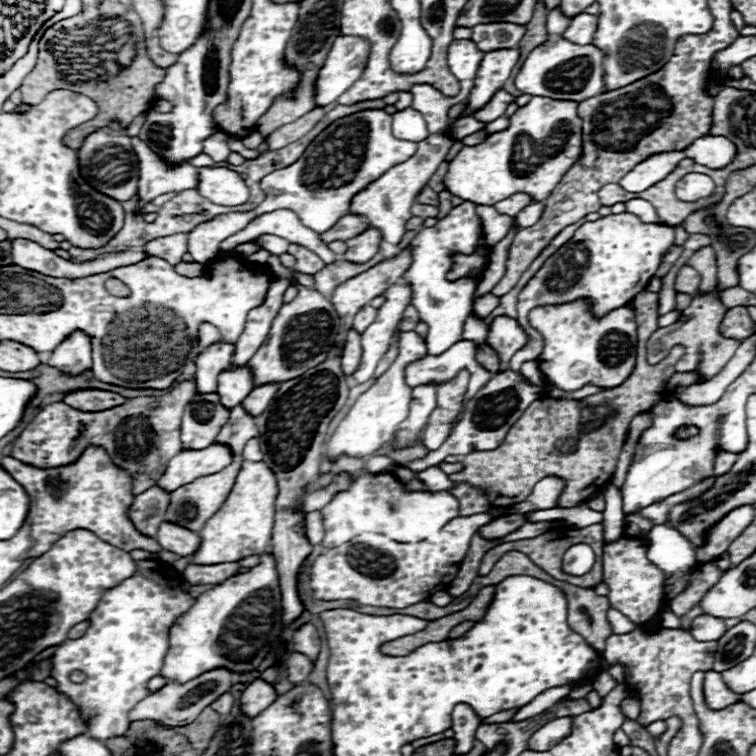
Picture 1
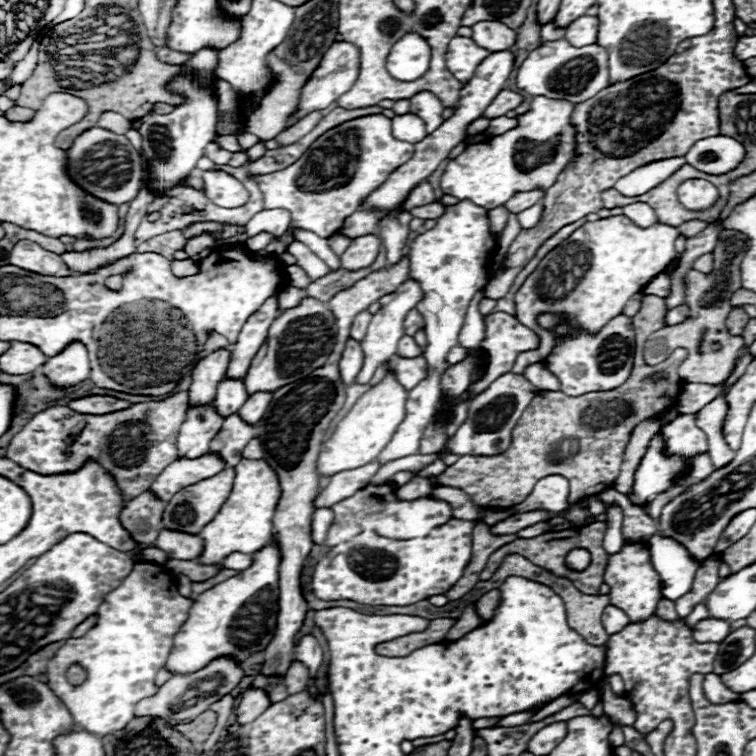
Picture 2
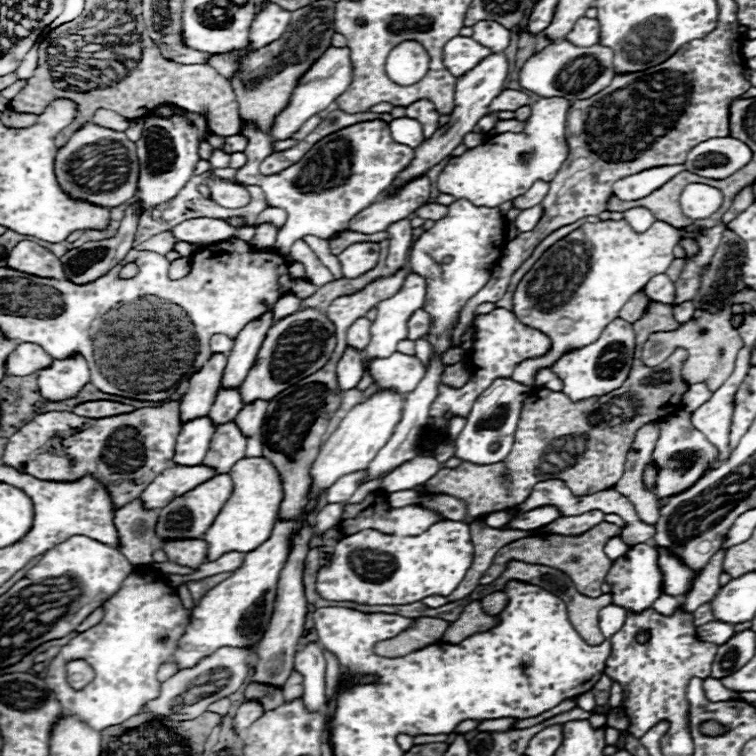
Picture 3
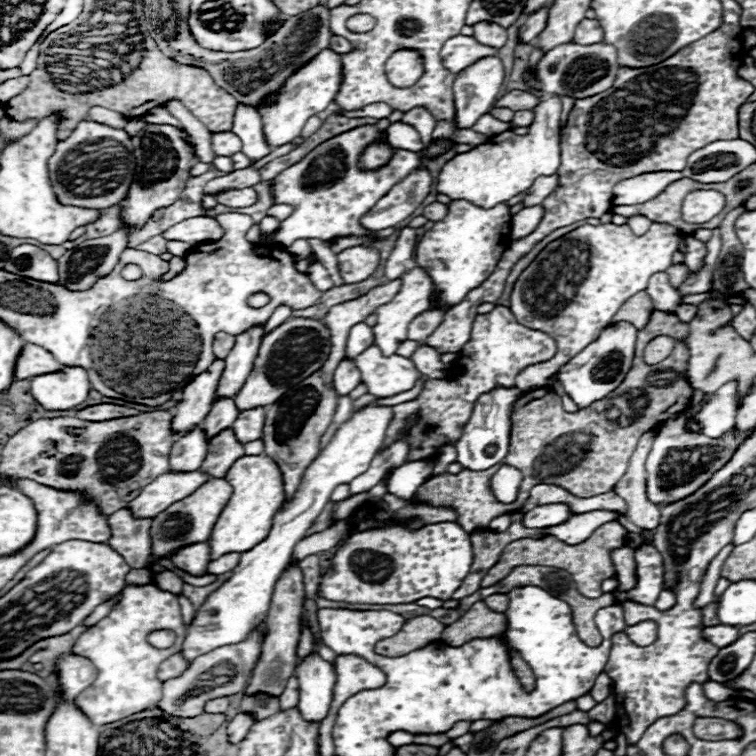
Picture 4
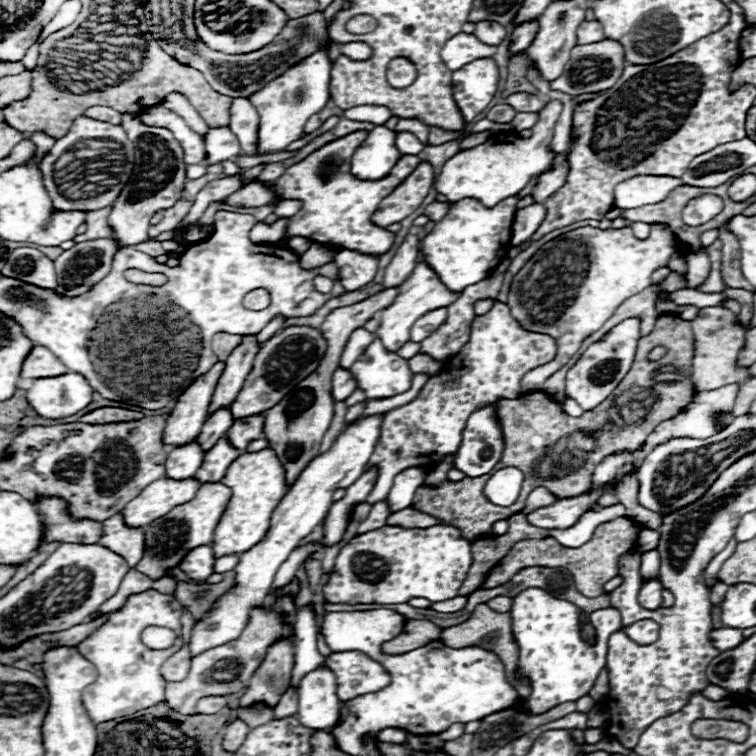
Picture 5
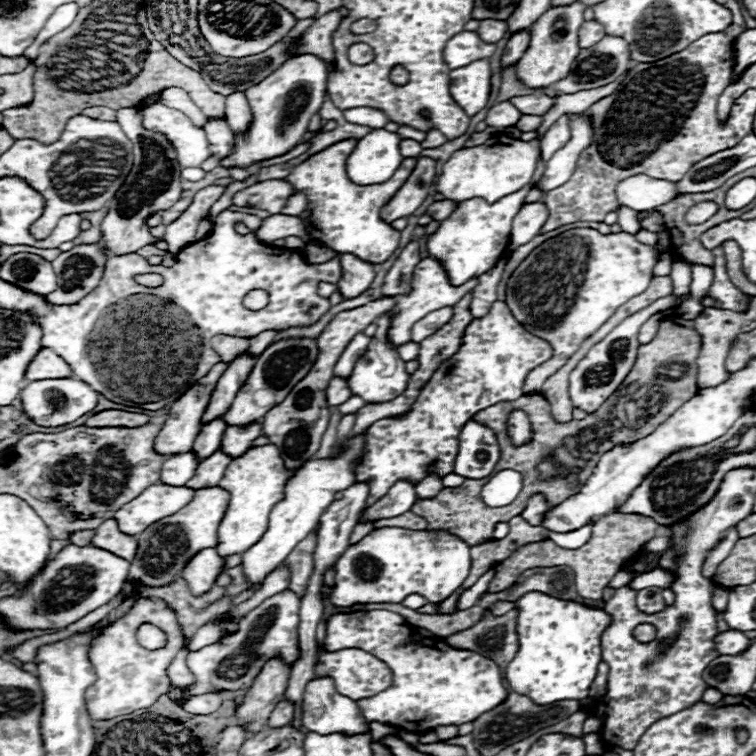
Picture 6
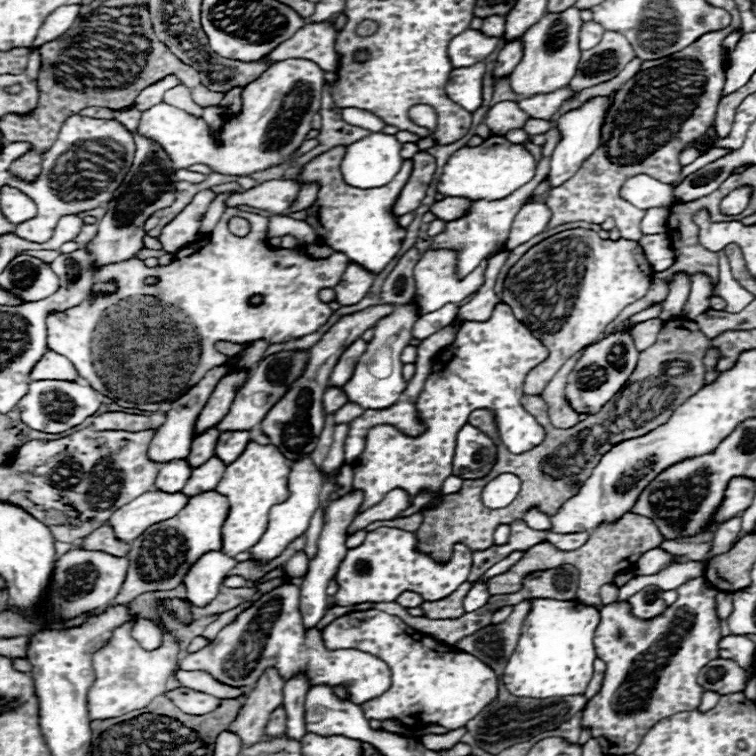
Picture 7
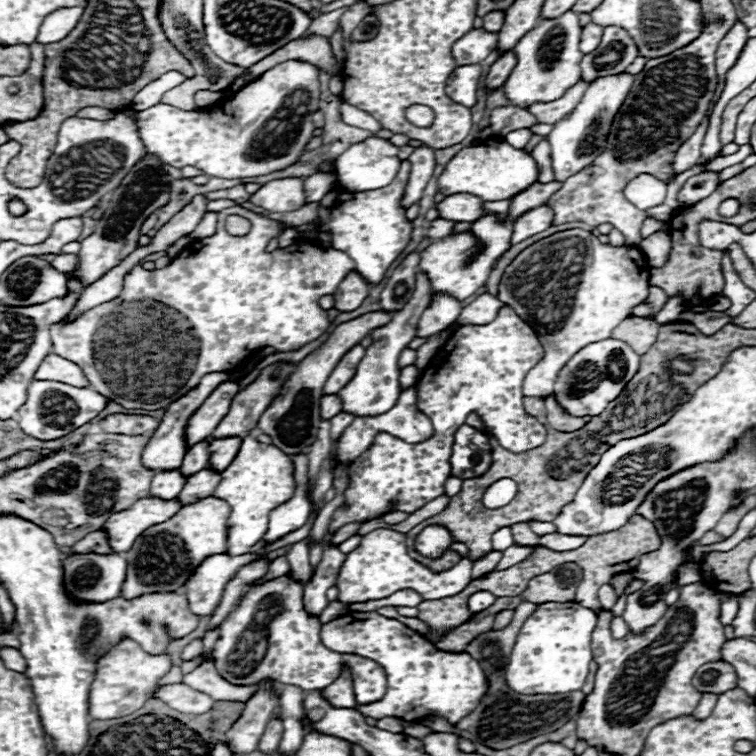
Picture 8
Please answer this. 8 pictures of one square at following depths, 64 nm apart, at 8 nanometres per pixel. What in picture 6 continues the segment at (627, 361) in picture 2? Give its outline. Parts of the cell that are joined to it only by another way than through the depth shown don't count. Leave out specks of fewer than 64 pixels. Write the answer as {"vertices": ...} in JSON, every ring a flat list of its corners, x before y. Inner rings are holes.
{"vertices":[[690,294,686,296,664,296,658,298,654,304,650,304,648,308,628,316,624,322,620,322,604,340,600,340,598,344,594,344,588,354,578,362,578,366,570,372,570,382,568,382,568,394,570,400,576,408,582,408,584,412,596,412,600,408,600,404,612,394,616,392,616,388,622,384,622,380,628,376,628,372,632,370,634,362,636,362,636,354,638,354,638,330,640,326,656,312,670,308,670,306,678,306,682,304,686,298,690,298]]}

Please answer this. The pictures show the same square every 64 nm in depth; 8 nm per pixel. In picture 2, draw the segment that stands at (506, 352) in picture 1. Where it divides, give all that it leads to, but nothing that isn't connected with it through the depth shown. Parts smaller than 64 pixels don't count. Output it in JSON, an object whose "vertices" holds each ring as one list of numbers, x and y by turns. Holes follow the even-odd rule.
{"vertices":[[506,312,486,316,484,322,486,322,486,338,480,348,488,356,488,366,484,378,474,386,470,386,472,396,480,394,490,384,490,380,496,380,498,376,510,372,520,352,538,346,538,336]]}

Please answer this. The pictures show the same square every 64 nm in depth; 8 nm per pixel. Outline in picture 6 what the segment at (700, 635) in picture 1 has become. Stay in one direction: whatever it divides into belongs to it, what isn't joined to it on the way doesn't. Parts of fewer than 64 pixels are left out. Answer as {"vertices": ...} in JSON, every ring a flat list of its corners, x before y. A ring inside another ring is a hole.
{"vertices":[[726,630,726,632,720,632,718,636,714,636,714,644,720,654,738,654,748,648,750,640,742,632]]}

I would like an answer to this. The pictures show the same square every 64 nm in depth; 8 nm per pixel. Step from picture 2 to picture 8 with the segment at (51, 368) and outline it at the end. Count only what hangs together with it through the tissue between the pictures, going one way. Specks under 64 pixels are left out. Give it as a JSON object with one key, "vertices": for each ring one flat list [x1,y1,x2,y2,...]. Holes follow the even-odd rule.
{"vertices":[[32,380,28,386,28,396,22,408,18,408,16,420,20,428,32,432,30,436,42,440,54,440,66,436,68,432,76,430,78,426,86,424,94,416,98,416,106,406,106,396,94,392,92,388,74,388,70,384,50,382,50,380]]}

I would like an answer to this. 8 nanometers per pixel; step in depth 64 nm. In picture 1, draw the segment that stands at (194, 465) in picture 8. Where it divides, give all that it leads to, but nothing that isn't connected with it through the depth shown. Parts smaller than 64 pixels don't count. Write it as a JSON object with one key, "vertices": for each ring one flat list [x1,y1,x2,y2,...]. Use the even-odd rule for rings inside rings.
{"vertices":[[250,364,242,368,228,368,218,376,218,394,222,398,222,404,228,408,234,408,236,404,244,402,244,398,254,388,254,372]]}

